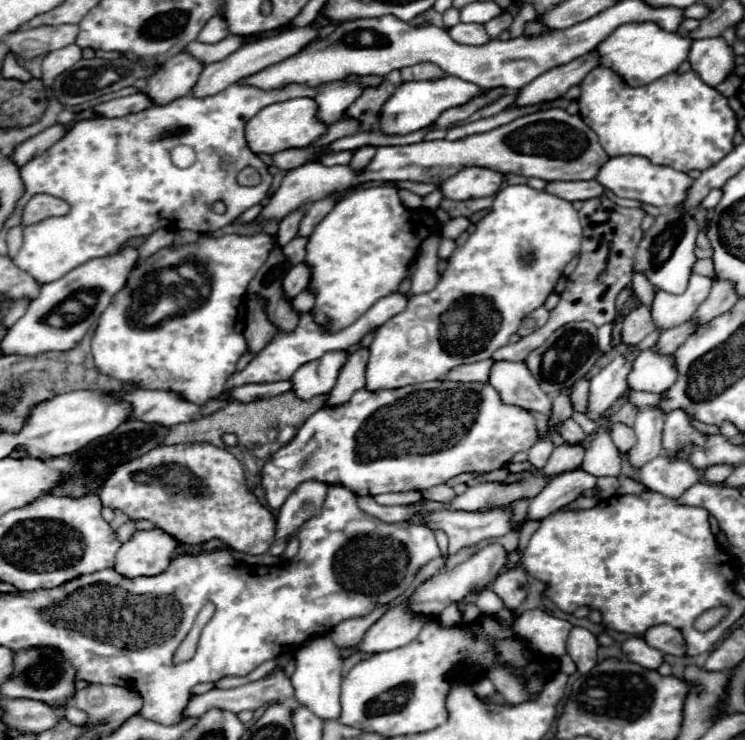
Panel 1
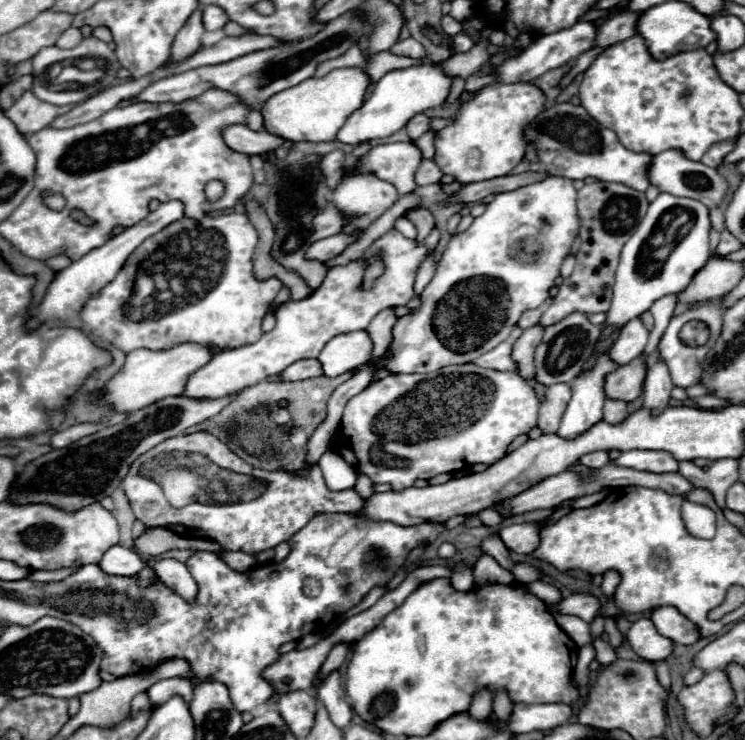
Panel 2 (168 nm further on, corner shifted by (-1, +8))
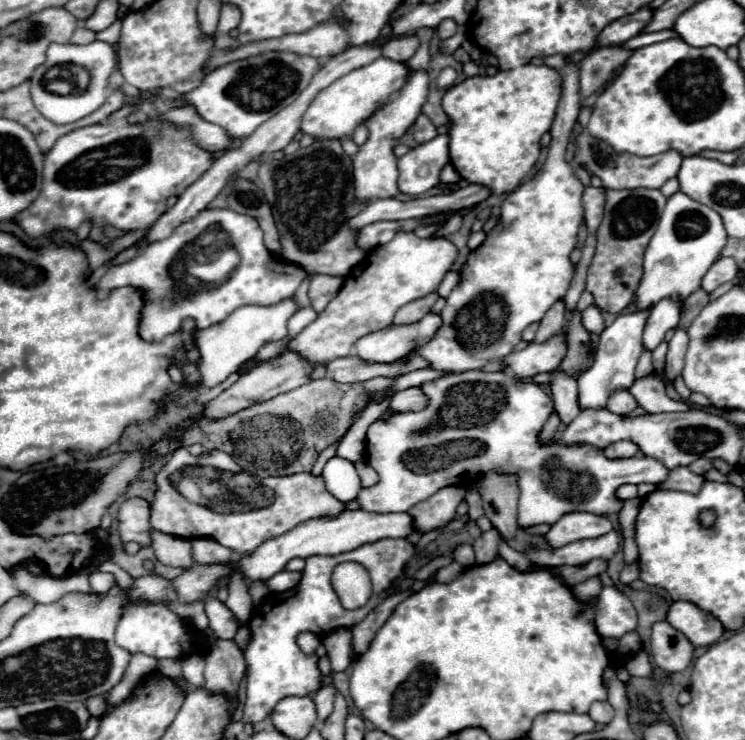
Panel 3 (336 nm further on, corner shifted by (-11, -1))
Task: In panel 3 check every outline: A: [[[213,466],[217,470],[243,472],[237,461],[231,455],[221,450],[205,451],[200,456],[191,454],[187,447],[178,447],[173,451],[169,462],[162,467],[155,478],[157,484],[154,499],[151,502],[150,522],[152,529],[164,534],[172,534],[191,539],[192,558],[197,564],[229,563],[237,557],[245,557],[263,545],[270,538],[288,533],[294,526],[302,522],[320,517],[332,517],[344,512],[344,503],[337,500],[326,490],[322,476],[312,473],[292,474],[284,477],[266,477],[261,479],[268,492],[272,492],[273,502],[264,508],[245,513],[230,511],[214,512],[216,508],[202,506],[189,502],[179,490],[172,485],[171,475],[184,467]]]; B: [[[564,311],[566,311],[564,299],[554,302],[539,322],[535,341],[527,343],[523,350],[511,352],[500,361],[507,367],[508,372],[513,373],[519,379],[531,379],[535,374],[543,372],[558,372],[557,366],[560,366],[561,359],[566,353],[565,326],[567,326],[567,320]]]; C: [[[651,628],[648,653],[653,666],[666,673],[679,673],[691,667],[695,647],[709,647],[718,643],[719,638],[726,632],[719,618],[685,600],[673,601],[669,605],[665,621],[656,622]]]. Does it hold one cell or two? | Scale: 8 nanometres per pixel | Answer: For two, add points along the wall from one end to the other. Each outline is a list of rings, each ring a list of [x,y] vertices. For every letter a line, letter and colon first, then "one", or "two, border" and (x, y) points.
A: two, border (191, 539), (193, 537), (211, 537), (221, 545), (231, 548), (238, 555)
B: two, border (564, 329), (562, 328), (544, 341), (535, 341)
C: two, border (664, 621), (683, 633), (695, 646)

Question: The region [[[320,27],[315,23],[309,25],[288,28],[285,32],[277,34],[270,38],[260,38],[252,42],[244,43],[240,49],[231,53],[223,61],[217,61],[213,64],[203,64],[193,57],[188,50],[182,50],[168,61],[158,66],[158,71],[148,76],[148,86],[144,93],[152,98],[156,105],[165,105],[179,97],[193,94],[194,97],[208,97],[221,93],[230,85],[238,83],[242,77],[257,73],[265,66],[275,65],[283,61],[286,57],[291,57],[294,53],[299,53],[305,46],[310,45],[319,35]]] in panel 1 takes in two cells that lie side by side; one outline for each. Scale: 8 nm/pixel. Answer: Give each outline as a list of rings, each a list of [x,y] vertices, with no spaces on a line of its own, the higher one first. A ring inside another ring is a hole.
[[[315,23],[309,25],[288,28],[285,32],[277,34],[270,38],[260,38],[252,42],[244,43],[240,49],[231,53],[223,61],[217,61],[213,64],[204,64],[203,71],[199,76],[192,94],[194,97],[208,97],[221,93],[230,85],[238,83],[242,77],[247,77],[249,74],[257,73],[260,69],[265,69],[265,66],[275,65],[277,62],[283,61],[286,57],[291,57],[294,53],[299,53],[305,46],[310,45],[319,35],[320,27]]]
[[[182,50],[157,68],[158,71],[148,76],[148,86],[144,93],[156,105],[165,105],[179,97],[192,94],[204,64],[188,53],[188,50]]]

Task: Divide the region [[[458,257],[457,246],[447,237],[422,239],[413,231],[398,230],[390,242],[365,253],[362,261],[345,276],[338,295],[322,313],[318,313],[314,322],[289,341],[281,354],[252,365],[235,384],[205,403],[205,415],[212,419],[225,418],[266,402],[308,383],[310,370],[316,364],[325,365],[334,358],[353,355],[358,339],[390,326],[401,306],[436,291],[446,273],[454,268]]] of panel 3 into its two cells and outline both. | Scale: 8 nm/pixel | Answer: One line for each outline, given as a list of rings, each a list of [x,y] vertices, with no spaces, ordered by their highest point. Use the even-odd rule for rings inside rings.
[[[398,230],[390,242],[376,246],[365,253],[362,261],[345,276],[345,282],[338,295],[330,301],[322,313],[318,313],[318,318],[314,322],[289,341],[286,349],[297,352],[301,358],[305,358],[305,361],[313,362],[315,365],[325,365],[334,358],[353,355],[355,342],[358,339],[390,326],[396,311],[401,306],[436,291],[446,273],[454,268],[458,257],[457,246],[447,237],[422,239],[418,238],[413,231]]]
[[[285,349],[275,358],[252,365],[249,371],[240,375],[240,379],[235,384],[231,384],[230,388],[222,391],[217,398],[205,403],[205,415],[212,419],[225,418],[225,416],[235,414],[244,408],[275,398],[278,394],[295,390],[304,383],[308,383],[310,370],[314,366],[313,362],[305,361],[305,358],[301,358],[297,352]]]

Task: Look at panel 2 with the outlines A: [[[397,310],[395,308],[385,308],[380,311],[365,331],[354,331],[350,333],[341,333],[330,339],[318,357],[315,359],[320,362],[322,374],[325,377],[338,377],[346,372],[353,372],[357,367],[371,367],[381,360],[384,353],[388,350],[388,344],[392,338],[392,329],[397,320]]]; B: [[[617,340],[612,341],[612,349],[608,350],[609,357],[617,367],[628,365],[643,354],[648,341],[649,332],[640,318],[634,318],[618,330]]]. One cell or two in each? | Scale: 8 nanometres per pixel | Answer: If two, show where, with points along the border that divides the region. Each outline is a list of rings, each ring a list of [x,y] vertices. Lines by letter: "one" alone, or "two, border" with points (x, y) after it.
A: two, border (365, 329), (371, 341), (371, 353), (364, 366)
B: one

